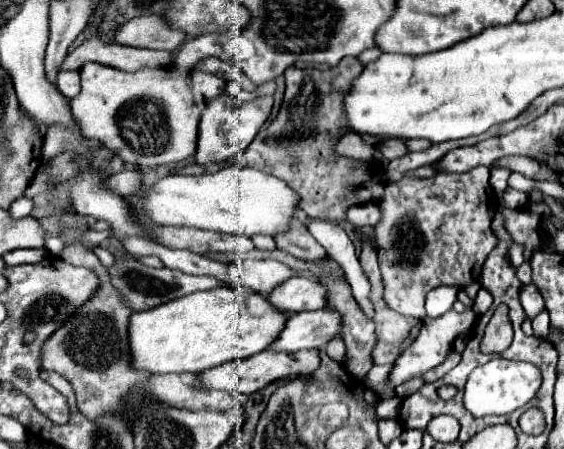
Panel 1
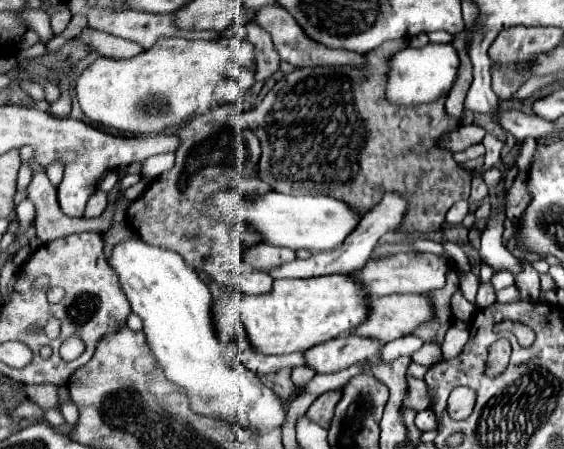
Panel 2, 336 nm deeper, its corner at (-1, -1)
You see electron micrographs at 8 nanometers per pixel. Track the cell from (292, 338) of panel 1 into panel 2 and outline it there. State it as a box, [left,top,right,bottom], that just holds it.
[351,294,431,342]

